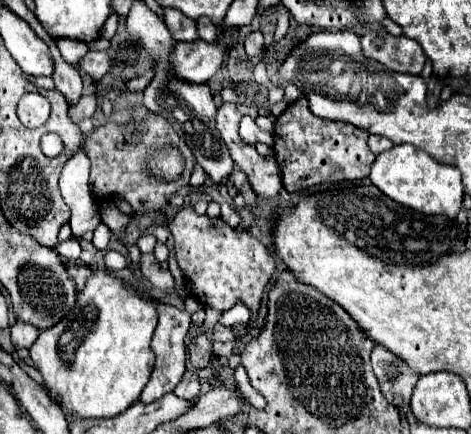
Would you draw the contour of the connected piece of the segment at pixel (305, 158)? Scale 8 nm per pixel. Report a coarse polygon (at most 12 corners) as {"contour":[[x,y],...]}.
{"contour":[[290,104],[274,126],[288,192],[370,174],[368,134]]}

